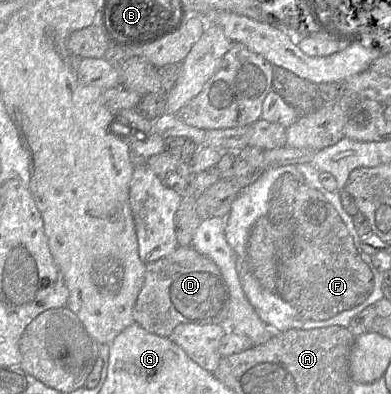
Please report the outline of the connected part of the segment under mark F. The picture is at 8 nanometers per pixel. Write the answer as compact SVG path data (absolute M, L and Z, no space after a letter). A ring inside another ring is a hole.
M284 173L271 188L268 217L278 241L276 292L302 319L327 320L369 297L373 275L339 213L322 193Z

